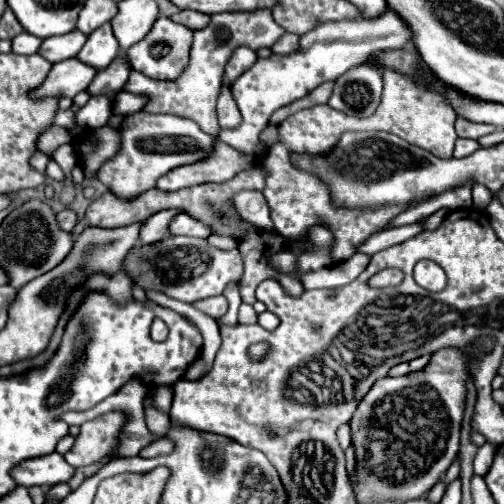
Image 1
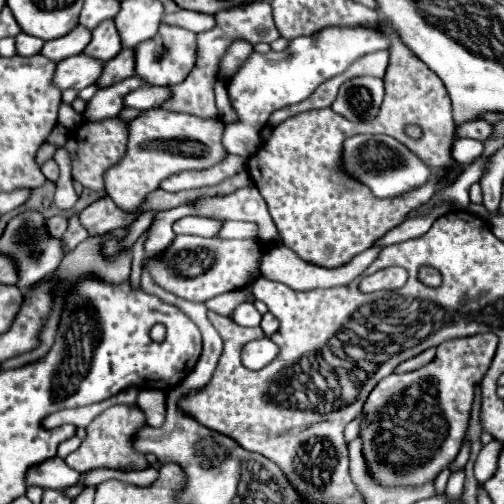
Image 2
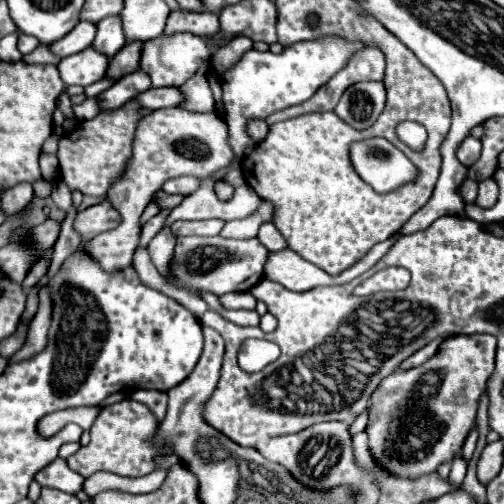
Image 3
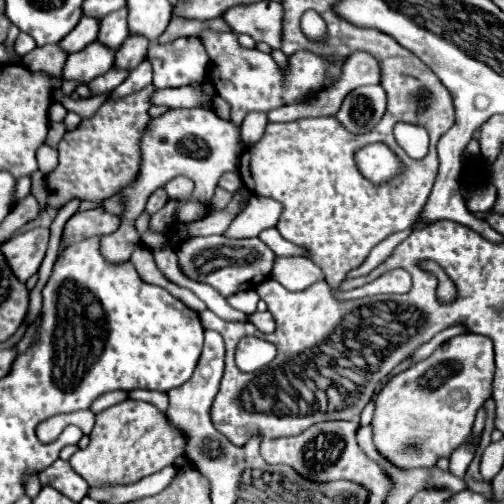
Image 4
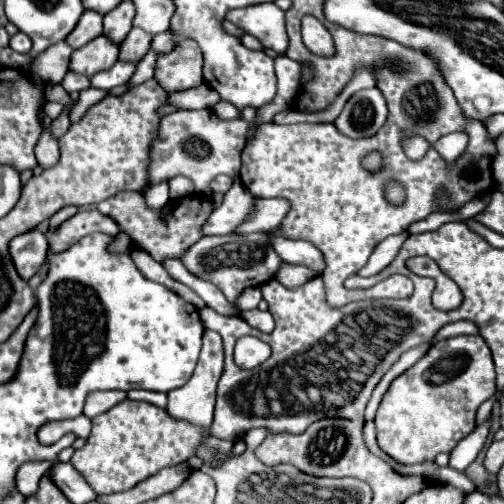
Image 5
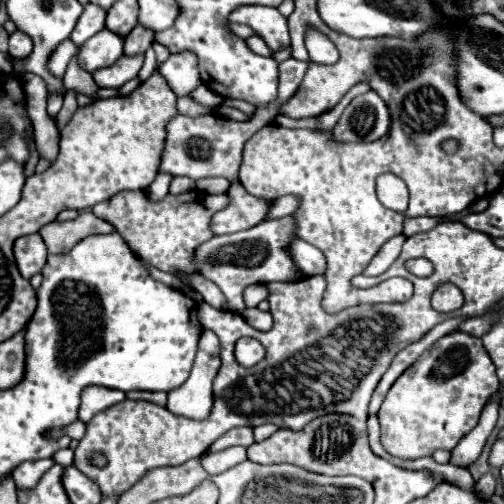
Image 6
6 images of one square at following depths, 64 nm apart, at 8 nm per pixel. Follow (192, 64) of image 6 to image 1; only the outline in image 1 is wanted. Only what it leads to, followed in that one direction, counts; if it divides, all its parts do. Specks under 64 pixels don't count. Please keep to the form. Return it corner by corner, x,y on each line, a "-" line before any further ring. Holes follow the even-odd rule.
160,16
154,24
154,28
150,30
150,34
140,40
138,44
134,44
132,48
126,50
126,56
132,62
132,68
136,68
136,72
144,72
144,76
154,78
154,80
176,80
176,76
180,76
180,72
184,72
184,68
188,66
188,56
190,56
190,46
192,46
192,30
172,22
166,16

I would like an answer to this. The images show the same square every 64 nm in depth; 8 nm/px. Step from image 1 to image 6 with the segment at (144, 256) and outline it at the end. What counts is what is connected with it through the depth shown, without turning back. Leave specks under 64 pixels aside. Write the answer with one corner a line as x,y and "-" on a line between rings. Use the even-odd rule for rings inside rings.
284,216
284,218
276,218
276,220
266,220
250,230
242,230
236,234
228,234
228,236
214,236
212,240
204,242
198,250
196,250
196,264
200,266
200,274
206,276
208,280
212,280
226,296
228,300
228,310
232,312
244,312
246,304
242,298
242,292
246,286
250,284
268,284
268,282
290,282
294,280
294,276
298,274
298,266
294,264
292,256
290,256
290,244
296,240
296,222
294,216

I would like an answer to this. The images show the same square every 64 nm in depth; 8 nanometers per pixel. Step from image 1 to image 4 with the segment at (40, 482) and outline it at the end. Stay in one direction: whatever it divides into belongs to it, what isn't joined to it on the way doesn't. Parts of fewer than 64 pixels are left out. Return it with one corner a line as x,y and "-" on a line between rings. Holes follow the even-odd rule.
56,460
44,472
40,472
40,482
52,484
58,492
62,492
74,502
80,502
84,496
88,496
88,490
90,490
86,480
78,476
66,460

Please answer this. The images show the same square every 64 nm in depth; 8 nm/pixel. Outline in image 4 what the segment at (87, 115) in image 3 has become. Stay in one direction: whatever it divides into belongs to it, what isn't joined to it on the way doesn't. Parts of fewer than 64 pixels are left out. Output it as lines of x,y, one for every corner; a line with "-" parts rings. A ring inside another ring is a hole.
59,89
53,93
53,100
61,103
67,111
72,111
81,116
82,119
93,116
98,108
106,101
110,93
96,95
89,99
74,100
70,96
65,96

